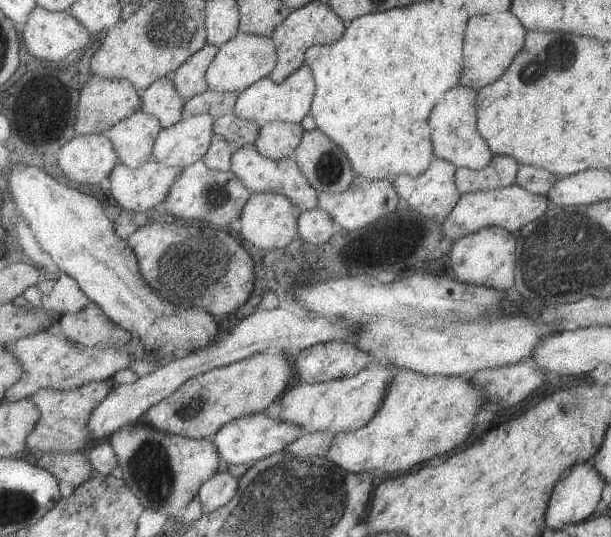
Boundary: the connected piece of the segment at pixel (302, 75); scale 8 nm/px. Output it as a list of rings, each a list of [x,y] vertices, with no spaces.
[[[304,64],[283,83],[275,83],[271,77],[264,77],[241,92],[236,103],[236,112],[241,119],[255,121],[260,128],[269,122],[301,123],[307,115],[311,114],[316,89],[313,71],[309,65]]]

